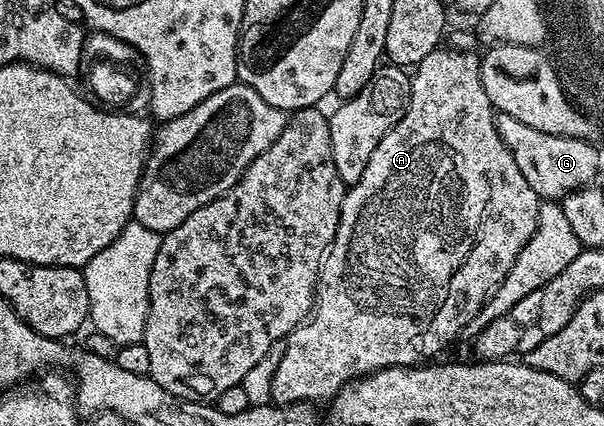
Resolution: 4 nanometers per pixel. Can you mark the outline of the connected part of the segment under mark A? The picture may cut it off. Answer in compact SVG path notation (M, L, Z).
M440 46L435 49L433 54L429 54L429 58L425 58L420 64L414 65L413 75L411 76L411 97L409 98L409 106L405 110L405 114L401 118L401 122L397 122L397 126L393 126L393 130L389 130L389 134L385 134L385 138L381 138L377 150L373 150L373 154L369 154L369 162L365 166L365 174L361 174L361 178L356 184L350 185L343 193L343 205L341 206L341 214L339 215L339 225L335 231L335 237L327 250L326 256L323 257L323 265L319 267L319 282L315 286L315 307L313 315L304 320L287 335L285 343L282 345L283 353L279 356L279 361L275 364L275 370L270 373L271 378L271 397L274 403L282 406L284 404L302 404L304 402L316 402L315 400L330 401L338 392L343 389L343 385L351 383L352 380L367 375L368 372L376 372L379 368L397 368L400 366L415 366L420 362L430 361L446 344L451 344L460 335L462 328L475 314L481 311L482 306L488 300L491 293L498 287L499 283L509 274L510 267L513 266L514 260L521 252L522 248L529 242L531 235L534 234L535 228L538 226L538 214L541 205L540 196L535 193L525 182L525 177L517 168L514 162L514 156L507 148L502 140L501 134L498 133L496 124L496 111L489 102L489 94L485 94L485 86L481 82L481 70L479 69L480 57L474 51L459 51L452 46Z

